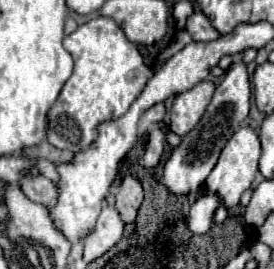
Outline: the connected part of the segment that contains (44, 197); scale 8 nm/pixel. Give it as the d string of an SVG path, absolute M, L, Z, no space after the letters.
M40 175L36 179L24 177L20 181L20 187L22 187L22 191L28 199L32 199L34 203L44 205L46 209L52 209L54 201L58 201L58 191L52 185L52 181L48 181L46 177L40 177Z

